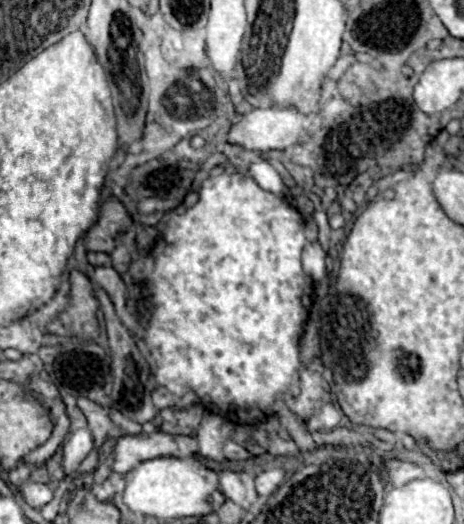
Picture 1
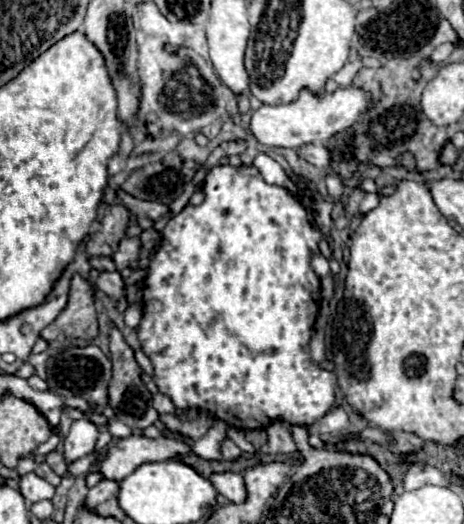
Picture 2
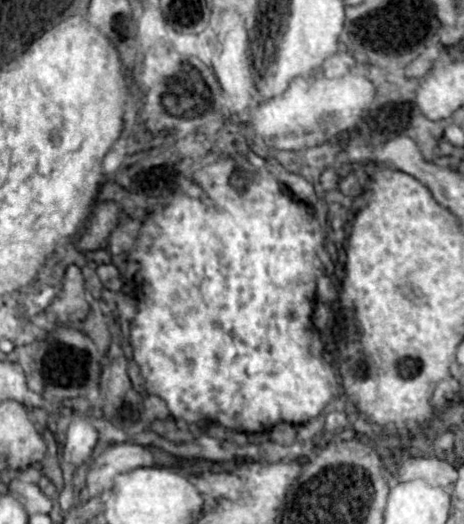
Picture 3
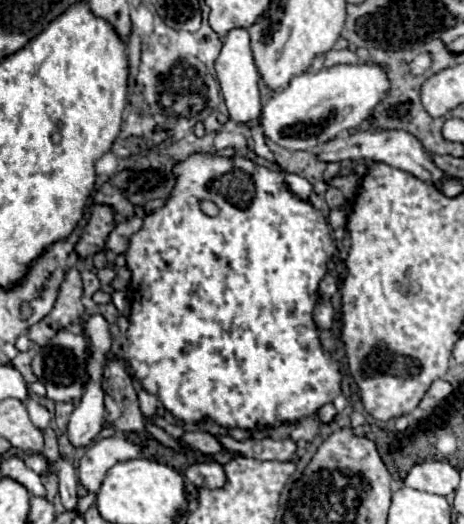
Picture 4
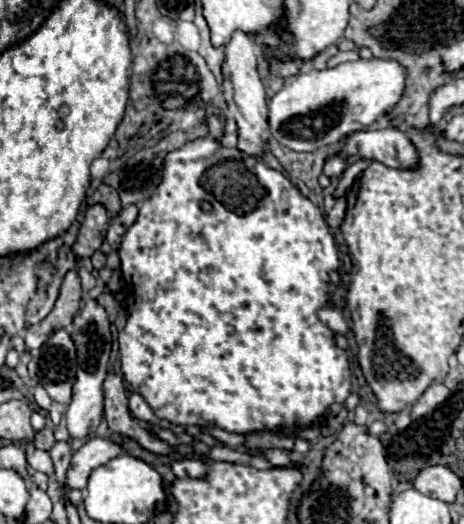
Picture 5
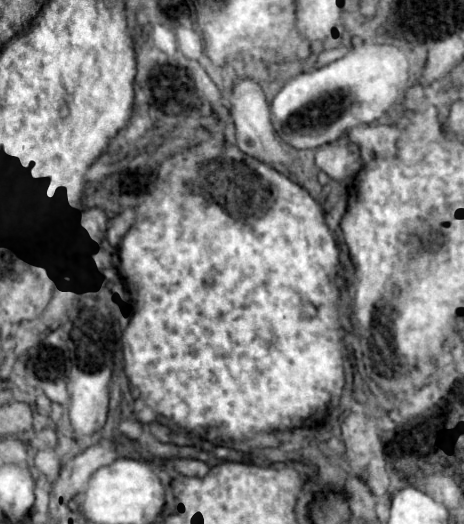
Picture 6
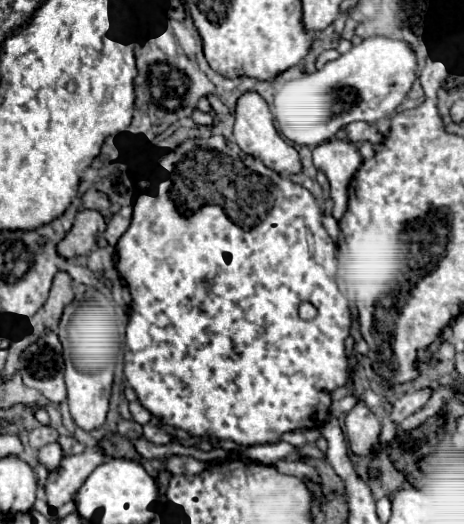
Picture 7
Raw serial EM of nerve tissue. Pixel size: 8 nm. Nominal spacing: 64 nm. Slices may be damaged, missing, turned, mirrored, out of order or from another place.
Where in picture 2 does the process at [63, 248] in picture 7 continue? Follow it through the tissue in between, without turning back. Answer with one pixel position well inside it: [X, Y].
[111, 230]

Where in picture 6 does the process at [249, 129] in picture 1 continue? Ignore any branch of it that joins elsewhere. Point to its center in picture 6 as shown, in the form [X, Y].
[312, 111]

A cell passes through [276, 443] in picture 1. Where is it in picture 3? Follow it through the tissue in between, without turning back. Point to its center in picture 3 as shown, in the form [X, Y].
[284, 434]

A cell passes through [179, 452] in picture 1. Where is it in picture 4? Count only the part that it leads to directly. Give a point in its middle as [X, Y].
[108, 452]

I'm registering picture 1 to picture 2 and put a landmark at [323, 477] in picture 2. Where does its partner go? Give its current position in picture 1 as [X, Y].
[321, 476]

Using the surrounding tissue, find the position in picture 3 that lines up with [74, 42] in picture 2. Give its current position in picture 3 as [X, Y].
[75, 36]

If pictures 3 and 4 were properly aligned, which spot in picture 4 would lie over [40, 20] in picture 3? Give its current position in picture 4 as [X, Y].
[43, 19]

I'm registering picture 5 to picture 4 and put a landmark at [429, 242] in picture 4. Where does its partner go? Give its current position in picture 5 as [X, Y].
[428, 244]

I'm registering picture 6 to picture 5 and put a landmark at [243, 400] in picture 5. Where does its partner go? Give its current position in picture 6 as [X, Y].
[244, 399]

